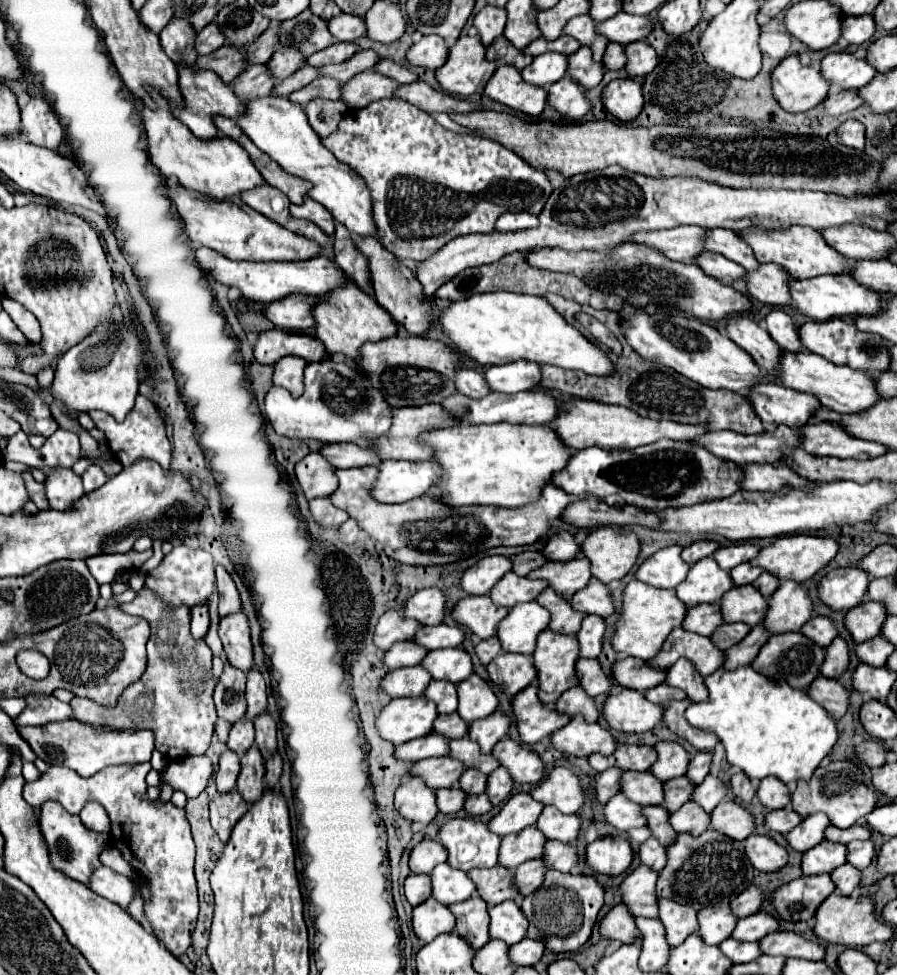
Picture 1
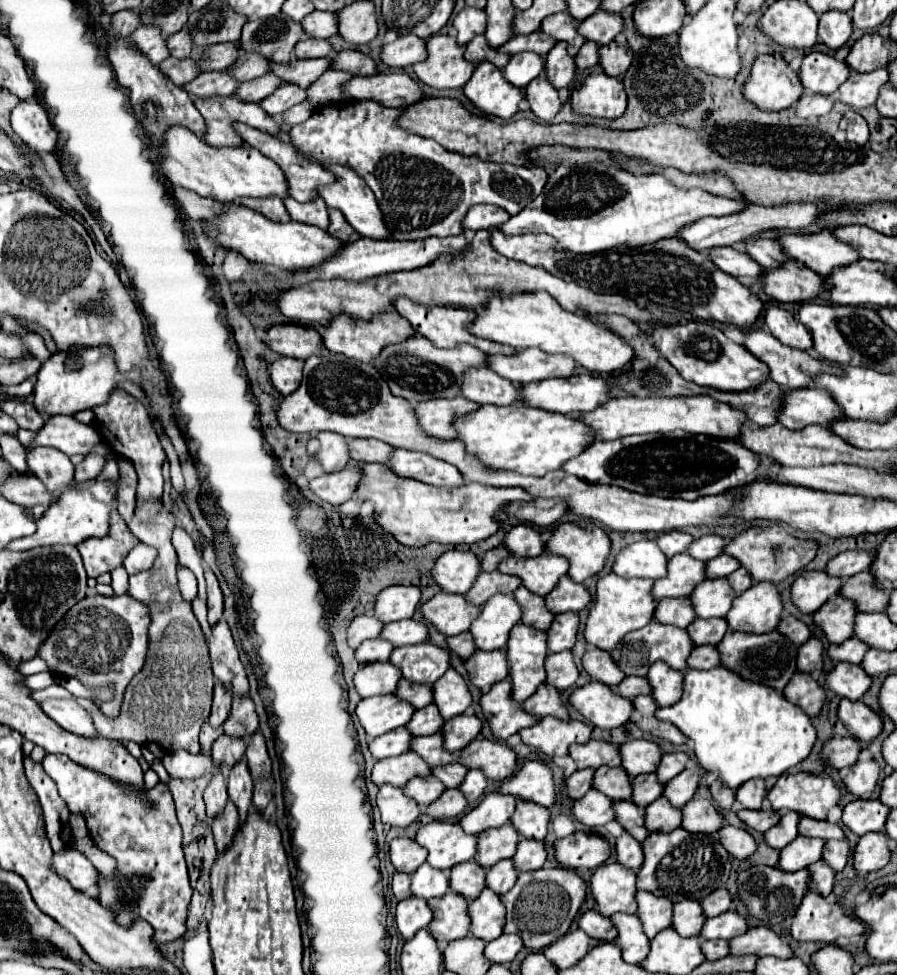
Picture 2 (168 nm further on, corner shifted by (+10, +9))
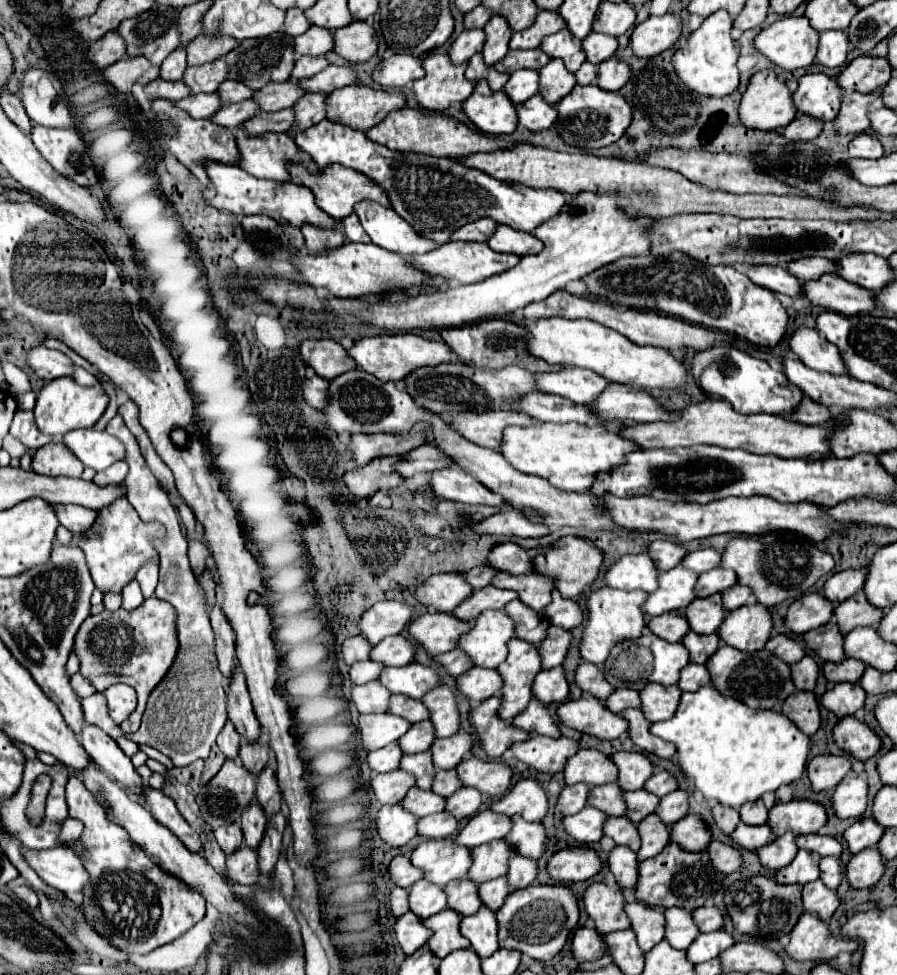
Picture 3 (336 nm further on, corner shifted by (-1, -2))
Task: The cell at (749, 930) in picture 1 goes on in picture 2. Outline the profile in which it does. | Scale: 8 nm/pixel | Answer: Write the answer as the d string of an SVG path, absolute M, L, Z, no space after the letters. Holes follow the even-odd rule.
M727 910L725 914L719 914L715 918L707 918L703 932L701 932L701 938L731 940L735 936L745 934L745 930L749 930L747 918L741 916L737 910Z

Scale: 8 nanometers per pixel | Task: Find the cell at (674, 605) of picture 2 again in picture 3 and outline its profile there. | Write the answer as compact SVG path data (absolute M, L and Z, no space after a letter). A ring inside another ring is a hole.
M676 611L676 613L664 613L660 617L650 617L648 619L648 629L656 637L660 637L668 643L676 643L688 633L690 627L688 627L688 621L684 619L684 613Z

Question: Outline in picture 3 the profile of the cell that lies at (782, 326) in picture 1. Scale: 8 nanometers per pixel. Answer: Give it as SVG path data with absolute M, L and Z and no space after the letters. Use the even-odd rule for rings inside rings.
M796 329L790 335L790 349L802 359L804 365L816 371L848 375L848 369L844 369L844 361L836 345L826 341L826 337L814 329Z

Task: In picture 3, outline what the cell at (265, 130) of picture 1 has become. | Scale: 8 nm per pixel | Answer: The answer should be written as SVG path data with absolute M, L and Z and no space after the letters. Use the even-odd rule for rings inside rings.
M360 201L356 205L356 215L360 217L360 223L364 231L370 235L372 243L400 253L400 255L422 255L430 249L436 249L436 241L428 241L426 237L420 237L408 225L394 209L386 209L380 203L374 201Z

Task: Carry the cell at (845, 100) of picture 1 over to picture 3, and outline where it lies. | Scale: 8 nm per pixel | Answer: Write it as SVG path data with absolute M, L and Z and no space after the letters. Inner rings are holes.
M798 115L790 125L786 125L780 133L782 137L786 137L788 141L810 141L814 137L820 135L822 131L822 121L816 121L812 117L804 117L804 115Z

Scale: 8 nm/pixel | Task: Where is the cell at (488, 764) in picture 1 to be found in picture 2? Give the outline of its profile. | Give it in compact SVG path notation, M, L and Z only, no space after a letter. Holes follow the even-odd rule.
M439 732L437 734L431 734L431 736L413 738L411 750L415 750L419 756L423 756L429 766L451 764L451 762L457 762L459 760L459 754L445 750L445 740L441 738Z

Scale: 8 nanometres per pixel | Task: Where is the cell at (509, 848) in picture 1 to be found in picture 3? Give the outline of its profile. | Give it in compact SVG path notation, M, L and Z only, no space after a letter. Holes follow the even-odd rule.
M490 841L472 849L472 869L468 869L468 879L476 885L502 877L508 869L508 859L514 855L514 849L506 841Z

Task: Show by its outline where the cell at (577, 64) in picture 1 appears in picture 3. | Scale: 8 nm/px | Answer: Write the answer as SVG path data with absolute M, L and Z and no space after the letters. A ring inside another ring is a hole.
M550 59L550 63L546 67L542 67L538 71L538 75L540 75L538 93L542 93L542 97L552 105L558 103L560 99L564 99L576 85L576 77L570 71L566 71L566 67L560 59Z

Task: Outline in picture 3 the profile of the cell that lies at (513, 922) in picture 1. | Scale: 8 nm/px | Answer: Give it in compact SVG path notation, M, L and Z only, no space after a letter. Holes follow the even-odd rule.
M480 907L474 915L462 917L460 933L470 941L480 959L498 951L498 923L488 907Z

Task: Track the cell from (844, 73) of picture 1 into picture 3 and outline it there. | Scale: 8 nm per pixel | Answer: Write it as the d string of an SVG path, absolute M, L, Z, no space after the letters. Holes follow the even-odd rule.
M814 73L798 79L798 89L792 93L792 99L798 113L832 121L840 109L842 91L834 79L824 73Z

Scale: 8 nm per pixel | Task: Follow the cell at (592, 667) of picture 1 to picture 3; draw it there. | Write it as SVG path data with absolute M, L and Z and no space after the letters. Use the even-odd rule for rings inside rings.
M562 667L546 669L536 675L532 683L532 697L542 703L562 703L568 697L568 681Z

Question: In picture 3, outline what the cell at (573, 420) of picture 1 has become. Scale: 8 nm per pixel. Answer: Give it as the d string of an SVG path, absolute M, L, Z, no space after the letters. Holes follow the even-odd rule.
M708 399L696 405L690 405L686 409L680 409L678 421L664 423L642 423L632 425L620 431L626 439L638 443L642 449L650 447L692 447L692 445L718 445L728 449L744 449L754 455L776 455L782 459L800 457L800 459L812 459L814 455L828 455L828 437L832 435L830 427L818 427L818 425L796 425L796 421L788 421L782 415L740 415L728 405L728 401L716 401Z

